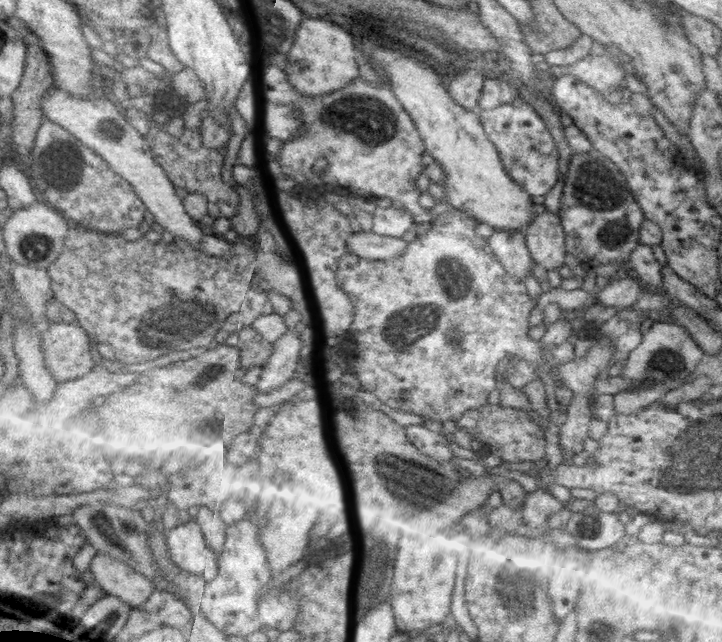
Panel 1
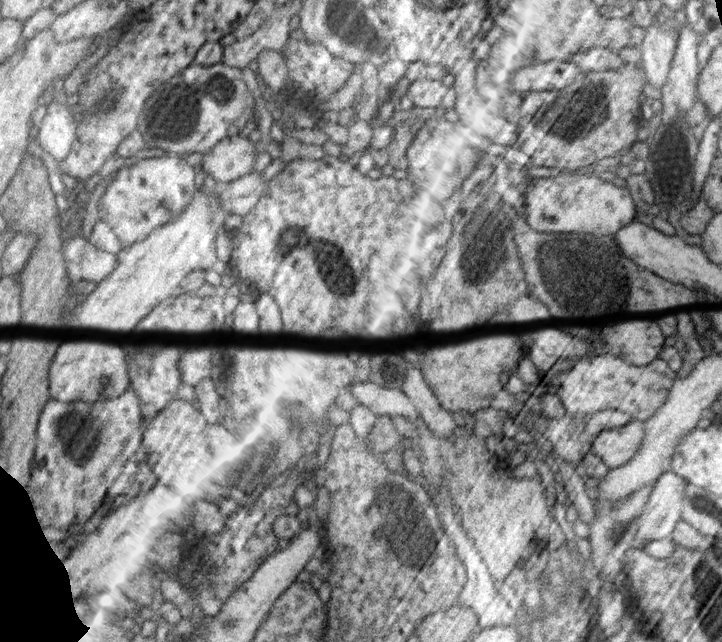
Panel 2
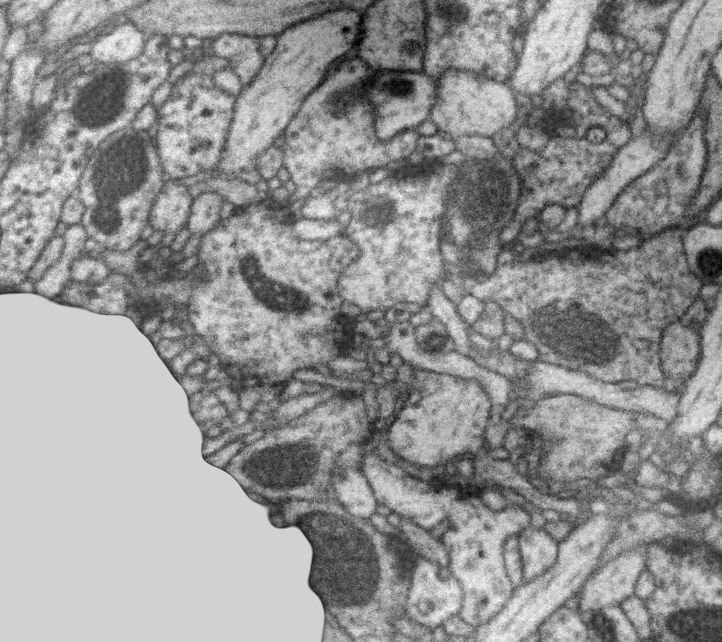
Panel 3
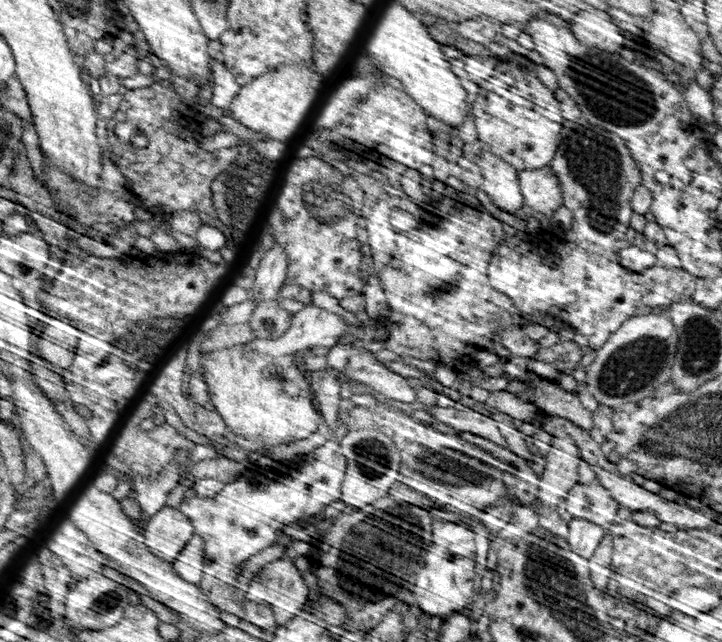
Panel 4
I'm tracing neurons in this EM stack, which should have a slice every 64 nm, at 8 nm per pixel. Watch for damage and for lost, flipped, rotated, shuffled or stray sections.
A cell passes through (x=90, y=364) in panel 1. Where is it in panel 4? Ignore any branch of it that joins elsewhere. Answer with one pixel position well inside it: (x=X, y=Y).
(x=55, y=344)

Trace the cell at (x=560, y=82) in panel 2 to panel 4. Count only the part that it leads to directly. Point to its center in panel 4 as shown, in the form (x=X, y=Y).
(x=584, y=536)

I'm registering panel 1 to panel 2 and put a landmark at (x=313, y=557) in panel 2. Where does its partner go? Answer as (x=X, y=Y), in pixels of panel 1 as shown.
(x=164, y=224)

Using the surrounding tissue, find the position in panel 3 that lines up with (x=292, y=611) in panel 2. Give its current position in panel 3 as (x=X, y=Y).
(x=636, y=210)

